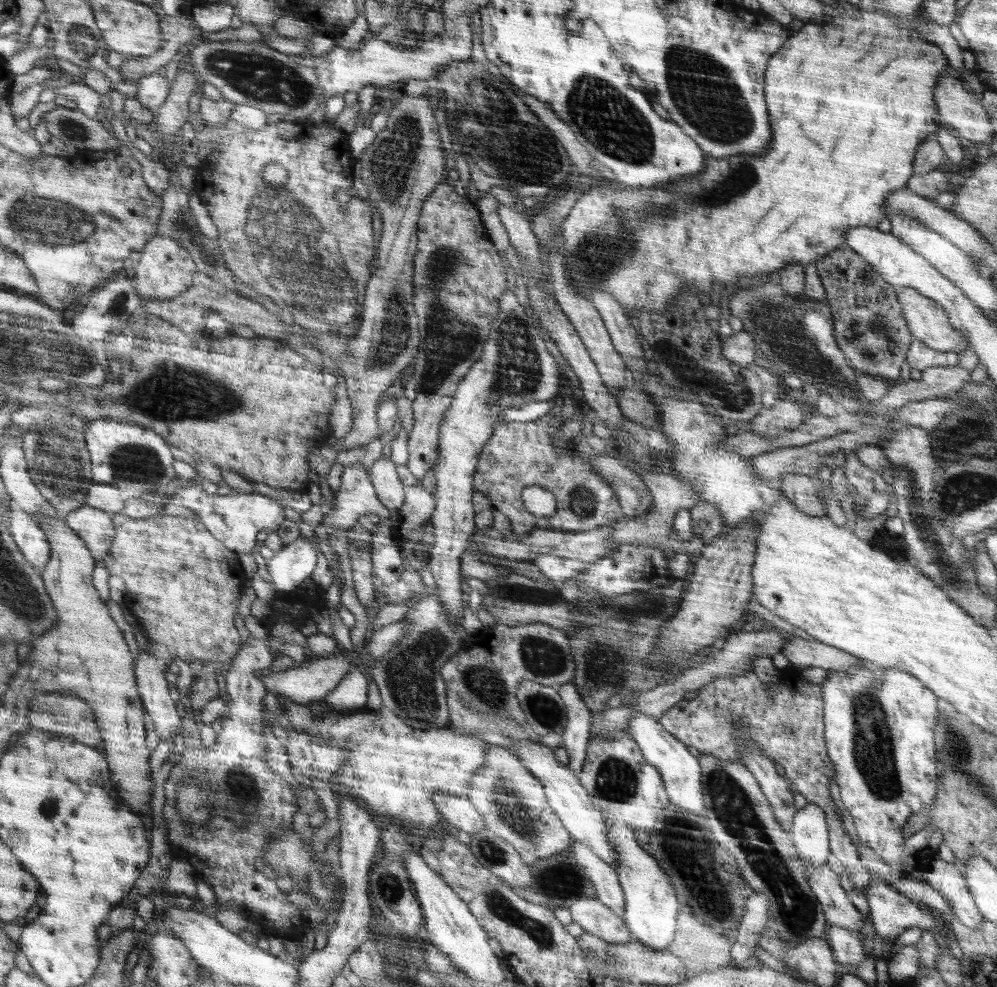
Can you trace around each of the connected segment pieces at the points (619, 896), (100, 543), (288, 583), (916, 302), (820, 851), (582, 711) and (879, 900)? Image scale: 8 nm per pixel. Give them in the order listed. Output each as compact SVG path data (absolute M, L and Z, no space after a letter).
M573 840L569 849L571 858L576 858L578 864L584 866L586 876L596 887L596 896L619 917L624 914L624 893L617 876L617 872L600 860L588 846Z
M86 505L65 515L66 522L86 540L97 563L106 560L106 555L114 548L117 526L114 514L101 508Z
M300 536L266 560L266 570L277 592L294 593L316 567L319 544Z
M911 288L897 290L897 297L902 303L906 326L914 339L944 352L960 353L969 348L966 335L950 323L950 316L942 305Z
M808 803L802 810L797 810L788 825L788 831L793 838L795 849L805 862L816 868L828 863L831 853L829 830L826 814L820 806Z
M574 682L559 685L558 693L564 701L567 720L560 746L566 748L570 756L570 761L566 766L577 775L584 766L586 748L591 738L592 713L578 696Z
M884 882L872 884L863 890L866 892L874 928L886 944L911 926L918 926L925 932L940 930L930 910L920 909L919 905Z

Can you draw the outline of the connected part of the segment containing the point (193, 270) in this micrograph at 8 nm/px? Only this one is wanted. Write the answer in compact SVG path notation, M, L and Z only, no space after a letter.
M158 234L148 243L142 253L143 257L139 263L134 265L136 268L136 276L134 277L136 283L134 285L140 291L143 306L146 306L150 299L178 297L194 285L199 267L196 266L192 254L178 239L174 239L170 235Z

